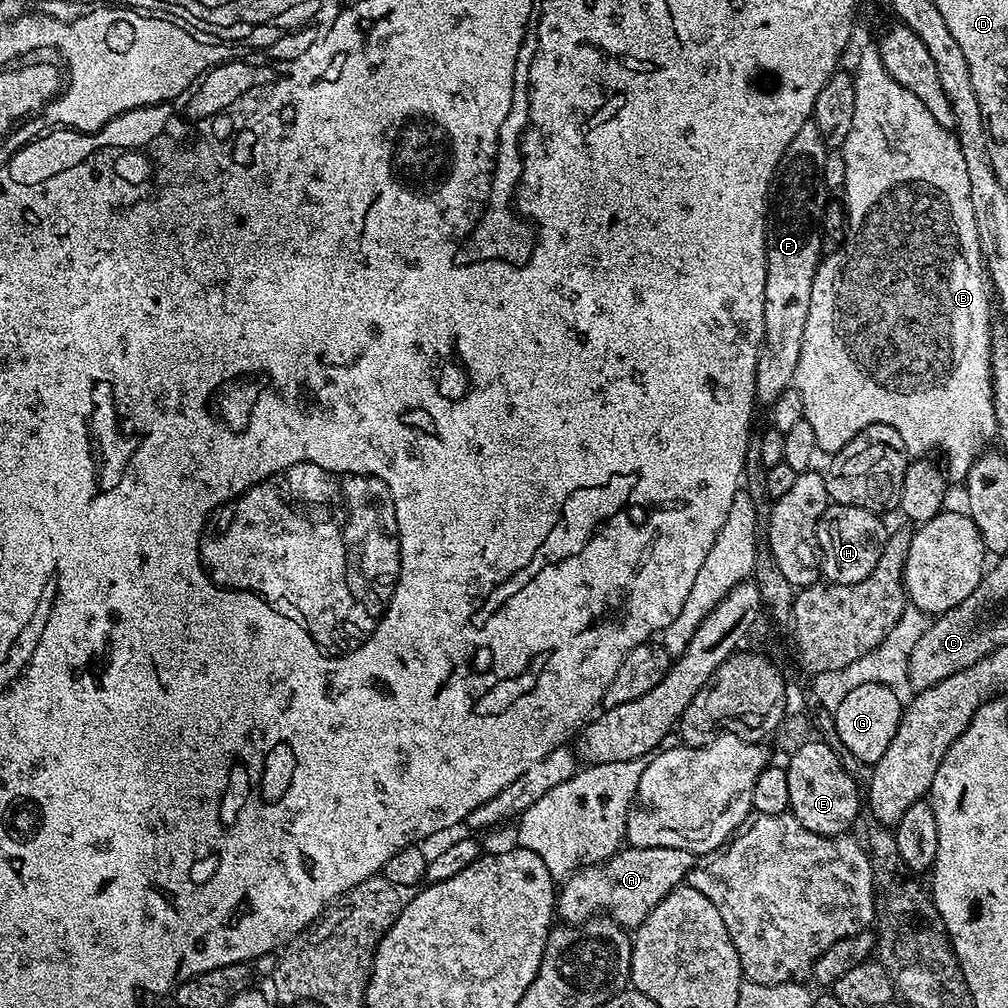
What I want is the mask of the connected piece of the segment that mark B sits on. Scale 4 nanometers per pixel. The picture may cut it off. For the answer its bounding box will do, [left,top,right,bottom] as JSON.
[794,46,996,482]

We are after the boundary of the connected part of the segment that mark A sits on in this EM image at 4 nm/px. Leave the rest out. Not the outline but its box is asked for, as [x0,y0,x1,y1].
[556,846,694,930]

